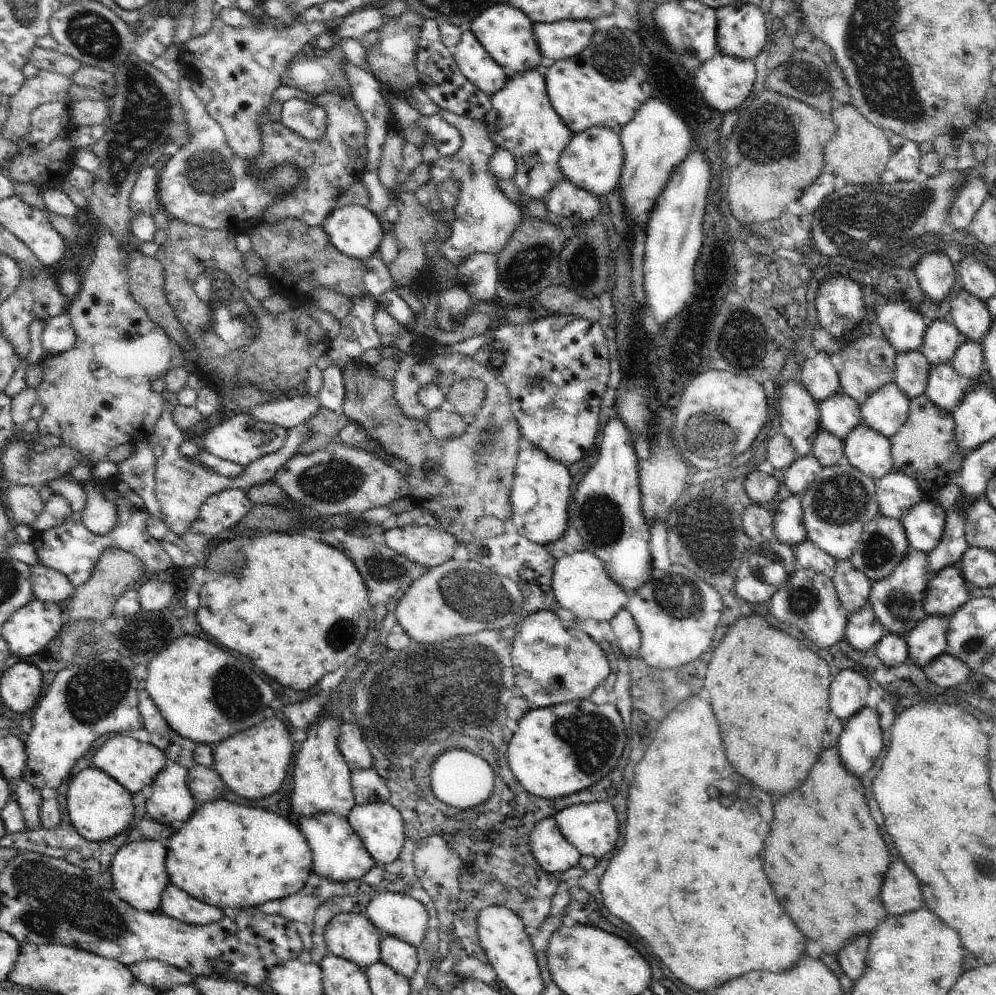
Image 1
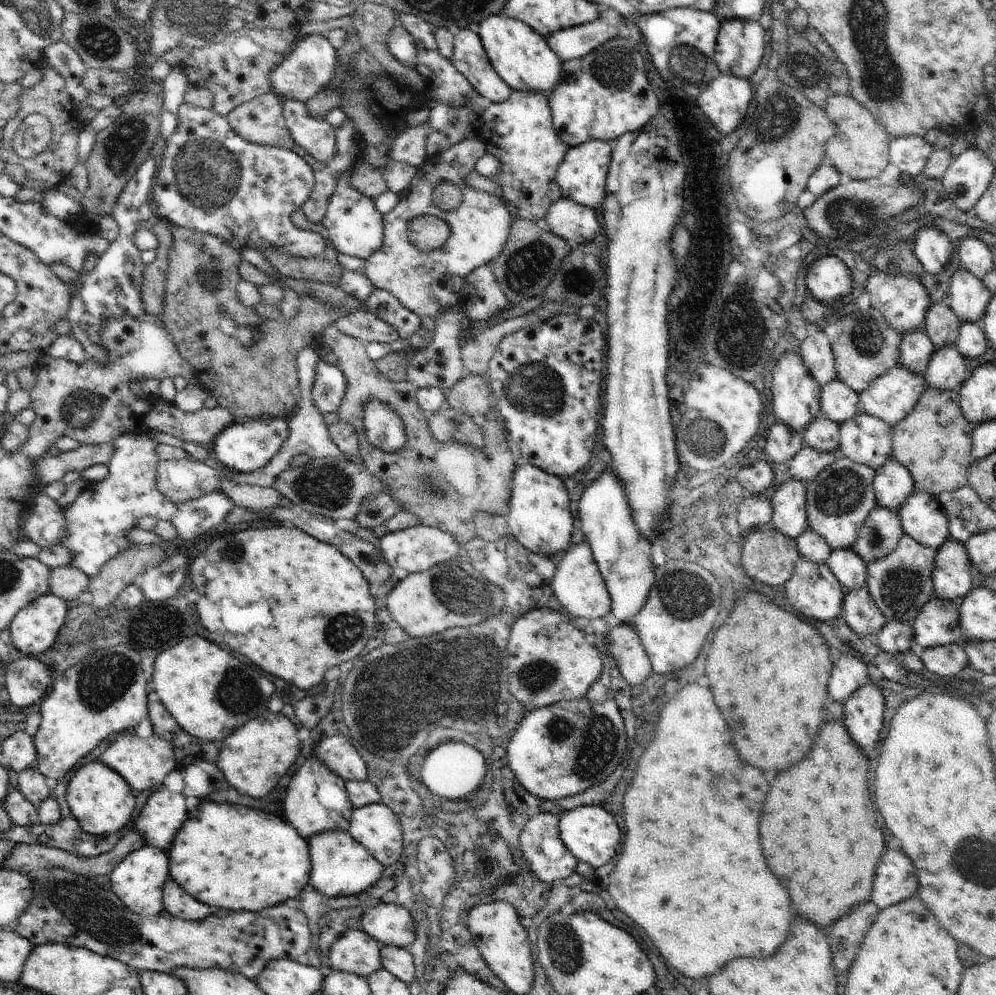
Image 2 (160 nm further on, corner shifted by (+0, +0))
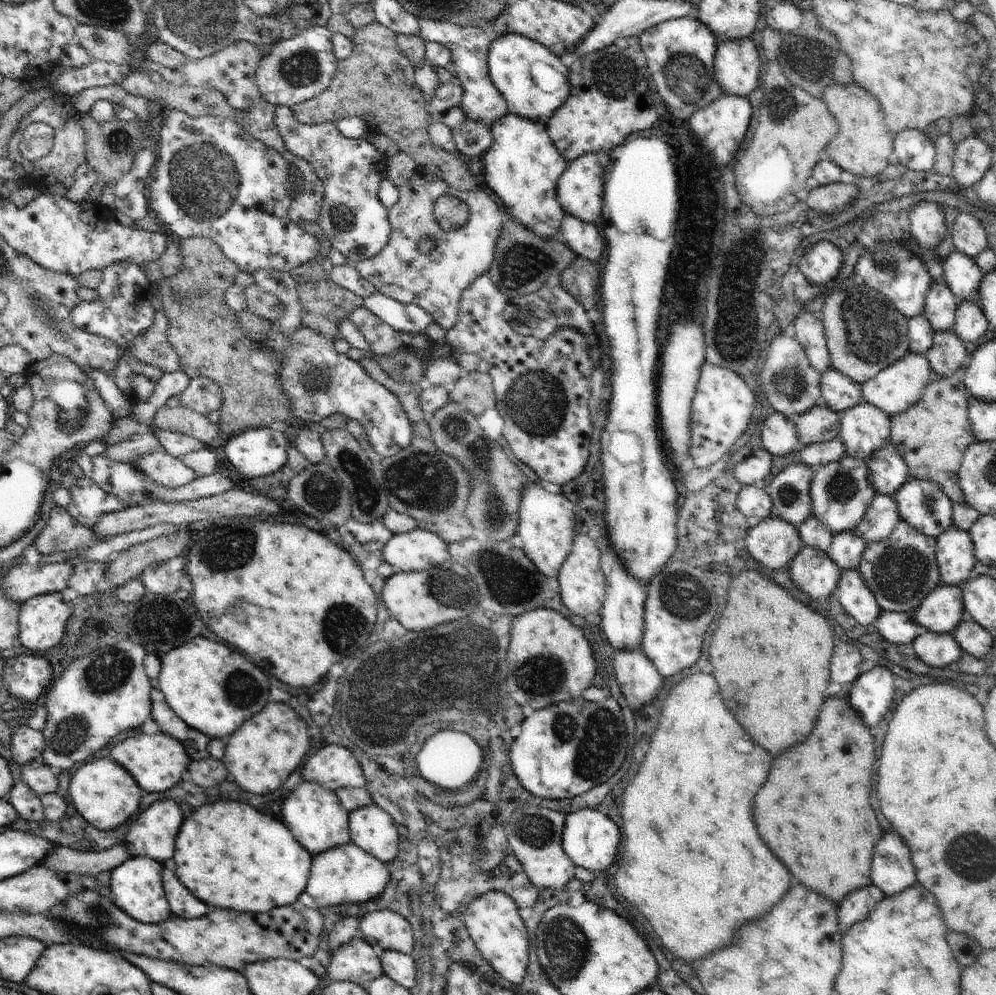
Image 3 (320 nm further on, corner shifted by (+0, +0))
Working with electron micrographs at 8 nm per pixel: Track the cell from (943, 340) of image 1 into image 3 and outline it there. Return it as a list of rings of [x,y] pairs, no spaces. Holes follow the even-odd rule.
[[[945,281],[930,285],[923,312],[935,332],[953,329],[958,301],[959,298],[948,288]]]

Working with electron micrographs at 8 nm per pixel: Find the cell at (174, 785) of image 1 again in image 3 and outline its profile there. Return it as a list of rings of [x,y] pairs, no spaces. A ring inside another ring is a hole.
[[[156,801],[130,824],[128,834],[121,842],[126,847],[129,858],[148,857],[163,866],[166,860],[174,856],[176,837],[184,819],[176,801]]]

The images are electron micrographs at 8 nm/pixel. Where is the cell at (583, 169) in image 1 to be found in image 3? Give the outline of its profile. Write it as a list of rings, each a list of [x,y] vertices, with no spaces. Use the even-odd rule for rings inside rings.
[[[596,153],[579,156],[567,163],[566,170],[557,182],[556,198],[566,215],[579,218],[582,222],[594,224],[602,214],[603,194],[606,178],[606,158]]]

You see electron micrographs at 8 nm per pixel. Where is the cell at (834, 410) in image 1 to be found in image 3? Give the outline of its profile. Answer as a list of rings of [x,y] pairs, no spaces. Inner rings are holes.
[[[832,366],[821,374],[819,385],[821,395],[816,405],[826,405],[842,413],[862,402],[861,384]]]

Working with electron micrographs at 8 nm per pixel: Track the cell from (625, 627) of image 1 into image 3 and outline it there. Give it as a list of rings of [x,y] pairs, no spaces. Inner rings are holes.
[[[641,649],[619,651],[613,665],[620,692],[632,712],[638,712],[658,698],[663,676]]]

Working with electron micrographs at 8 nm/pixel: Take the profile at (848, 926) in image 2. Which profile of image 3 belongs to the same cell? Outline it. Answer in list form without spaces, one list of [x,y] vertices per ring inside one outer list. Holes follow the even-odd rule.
[[[874,883],[849,892],[840,902],[837,912],[841,938],[855,922],[861,921],[884,897],[883,890]]]

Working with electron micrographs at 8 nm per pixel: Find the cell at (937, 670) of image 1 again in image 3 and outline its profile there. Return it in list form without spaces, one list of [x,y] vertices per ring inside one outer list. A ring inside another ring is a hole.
[[[923,632],[911,644],[917,657],[932,666],[950,666],[957,662],[962,648],[950,633]]]

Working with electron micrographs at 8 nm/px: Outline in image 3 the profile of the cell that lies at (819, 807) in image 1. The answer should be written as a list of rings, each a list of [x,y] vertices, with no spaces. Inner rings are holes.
[[[832,696],[824,702],[810,738],[774,758],[766,784],[754,796],[754,822],[760,838],[774,850],[798,882],[833,901],[842,902],[852,890],[870,884],[872,848],[882,838],[882,828],[870,804],[874,762],[874,736],[868,726],[848,700]]]

